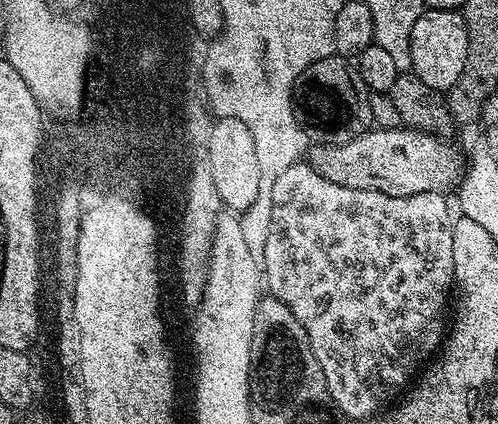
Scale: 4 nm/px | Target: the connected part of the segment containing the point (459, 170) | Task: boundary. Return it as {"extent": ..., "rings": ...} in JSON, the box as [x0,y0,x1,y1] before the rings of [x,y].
{"extent":[306,126,466,196],"rings":[[[407,126],[396,128],[373,127],[358,138],[341,144],[313,143],[306,152],[306,163],[318,170],[322,178],[350,186],[356,190],[378,190],[391,196],[409,196],[423,192],[448,191],[459,185],[466,171],[466,156],[448,140],[439,140],[439,135],[428,130]]]}

